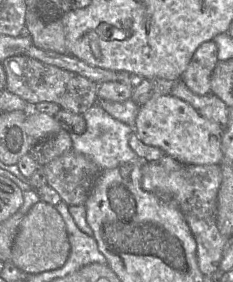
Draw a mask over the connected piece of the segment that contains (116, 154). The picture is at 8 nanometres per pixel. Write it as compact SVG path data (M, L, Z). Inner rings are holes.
M96 103L82 115L86 122L85 132L83 134L69 133L73 151L85 155L100 170L114 169L126 163L141 161L129 146L129 138L134 131L132 126L113 118Z

